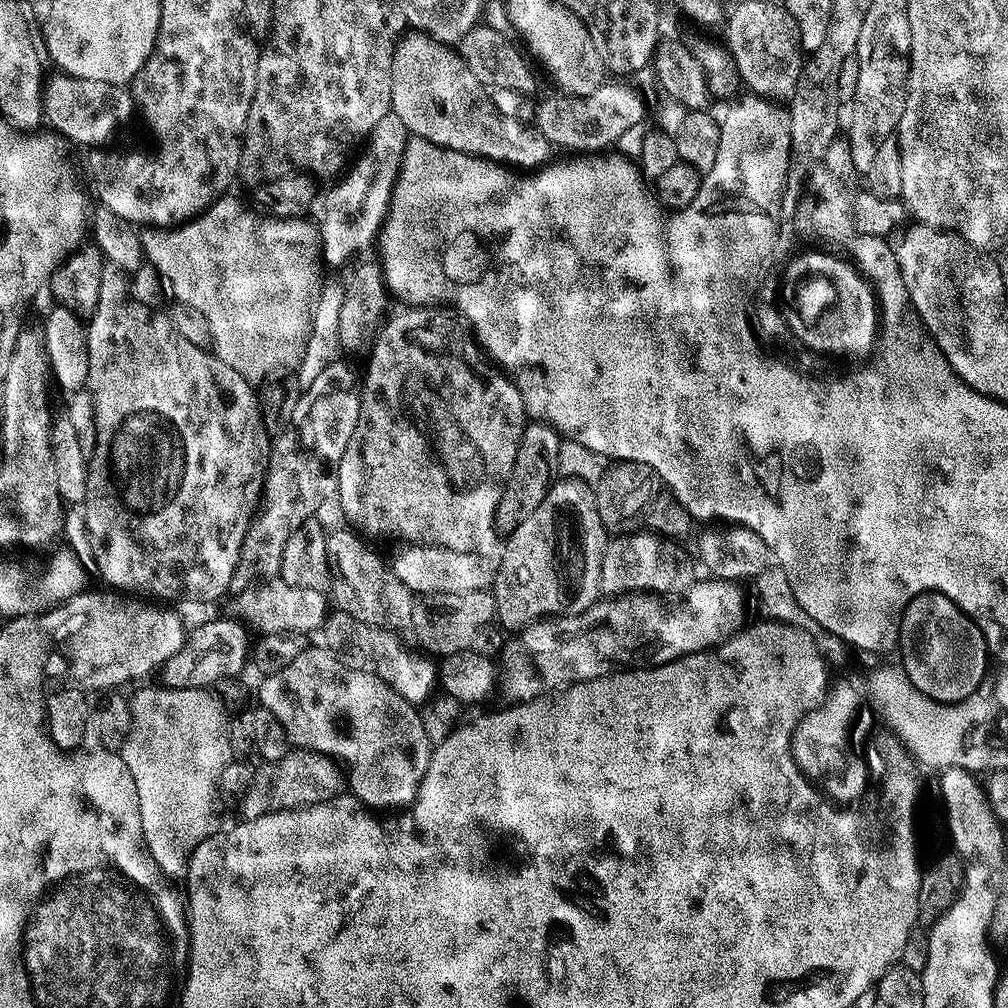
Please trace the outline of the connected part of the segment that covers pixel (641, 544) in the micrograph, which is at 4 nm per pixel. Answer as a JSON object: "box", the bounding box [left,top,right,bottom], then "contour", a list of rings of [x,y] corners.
{"box":[601,530,694,598],"contour":[[[637,530],[609,539],[602,558],[601,593],[608,598],[625,594],[655,594],[660,598],[683,597],[694,583],[693,557],[688,557],[680,547],[677,541],[657,536],[651,530]]]}

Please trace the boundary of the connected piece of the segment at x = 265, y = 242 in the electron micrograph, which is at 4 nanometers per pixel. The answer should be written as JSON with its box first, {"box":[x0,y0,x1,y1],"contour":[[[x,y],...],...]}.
{"box":[139,194,345,391],"contour":[[[225,194],[195,218],[189,219],[179,226],[149,227],[147,230],[141,231],[139,238],[140,246],[144,250],[144,260],[166,281],[171,295],[173,292],[179,303],[194,306],[194,310],[198,310],[198,314],[202,314],[202,318],[206,318],[206,326],[210,326],[210,338],[212,339],[211,351],[222,362],[226,362],[226,366],[230,366],[230,370],[238,370],[238,374],[242,374],[244,380],[256,386],[263,381],[268,373],[288,370],[291,364],[296,364],[302,359],[298,366],[298,372],[294,374],[294,384],[299,391],[304,391],[318,378],[319,374],[322,374],[323,370],[326,370],[326,366],[330,362],[338,358],[340,352],[338,319],[339,311],[342,308],[345,285],[341,281],[340,283],[336,280],[328,281],[321,288],[312,308],[312,295],[316,292],[316,256],[318,260],[318,253],[320,252],[320,234],[317,225],[313,221],[311,224],[308,218],[265,218],[253,211],[251,207],[248,208],[244,208],[240,201],[232,197],[232,194]]]}

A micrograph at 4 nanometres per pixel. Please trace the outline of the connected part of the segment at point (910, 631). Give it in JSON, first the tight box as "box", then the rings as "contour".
{"box":[898,592,986,704],"contour":[[[923,592],[910,600],[900,616],[898,654],[902,656],[901,669],[920,693],[939,704],[964,702],[975,695],[986,672],[986,640],[977,625],[941,592]]]}

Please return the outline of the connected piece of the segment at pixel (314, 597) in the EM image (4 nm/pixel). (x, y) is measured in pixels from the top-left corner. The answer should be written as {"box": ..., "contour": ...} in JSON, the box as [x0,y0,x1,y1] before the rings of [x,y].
{"box":[235,578,330,634],"contour":[[[268,578],[255,586],[241,591],[236,600],[235,615],[249,629],[257,628],[257,633],[286,634],[298,632],[301,634],[315,633],[326,619],[330,608],[330,600],[323,592],[302,590],[298,586],[290,586],[279,578]]]}

